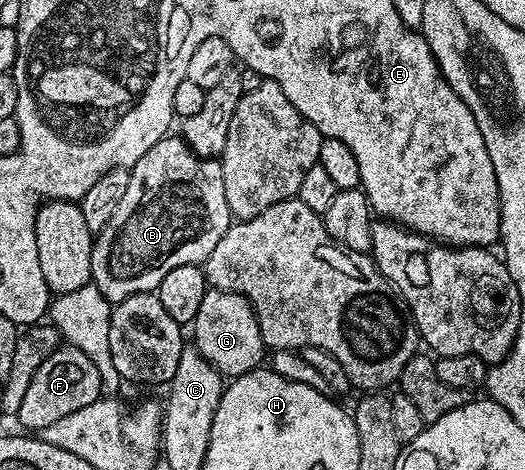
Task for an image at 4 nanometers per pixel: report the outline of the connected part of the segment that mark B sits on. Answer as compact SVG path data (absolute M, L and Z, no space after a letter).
M182 136L163 137L129 170L129 187L117 205L109 223L105 223L91 246L91 281L105 295L105 299L118 303L129 295L158 290L161 279L173 267L202 266L208 255L221 243L221 235L233 223L229 204L225 199L225 182L219 159L204 157L195 152Z

